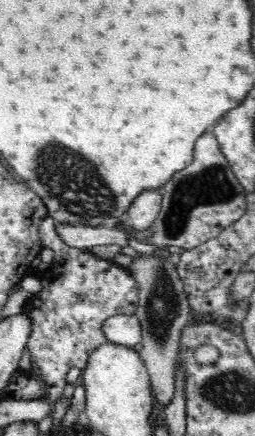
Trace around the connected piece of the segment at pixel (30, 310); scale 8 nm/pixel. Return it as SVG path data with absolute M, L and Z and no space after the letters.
M47 216L39 224L42 245L55 253L55 262L45 267L39 275L43 291L32 296L21 314L32 320L31 334L27 338L31 371L46 384L46 394L40 400L55 403L62 396L71 368L83 370L89 354L107 339L102 331L104 323L118 315L136 315L139 307L137 282L129 272L102 260L89 250L77 249L67 244L55 231L55 219Z

